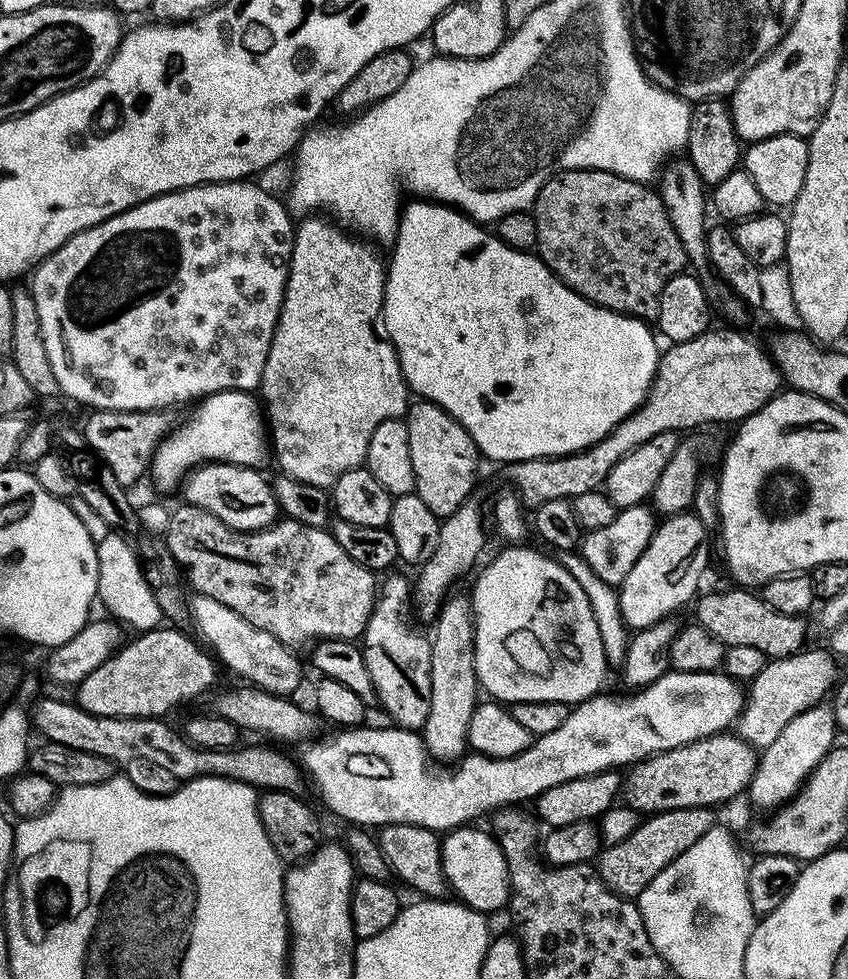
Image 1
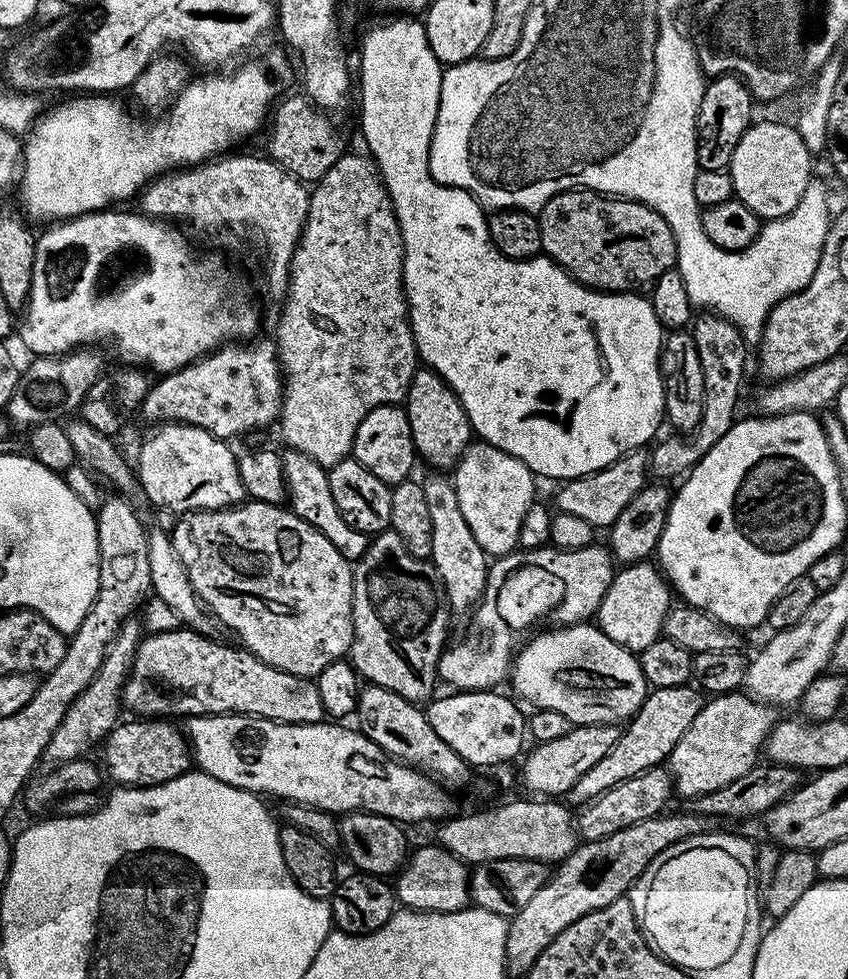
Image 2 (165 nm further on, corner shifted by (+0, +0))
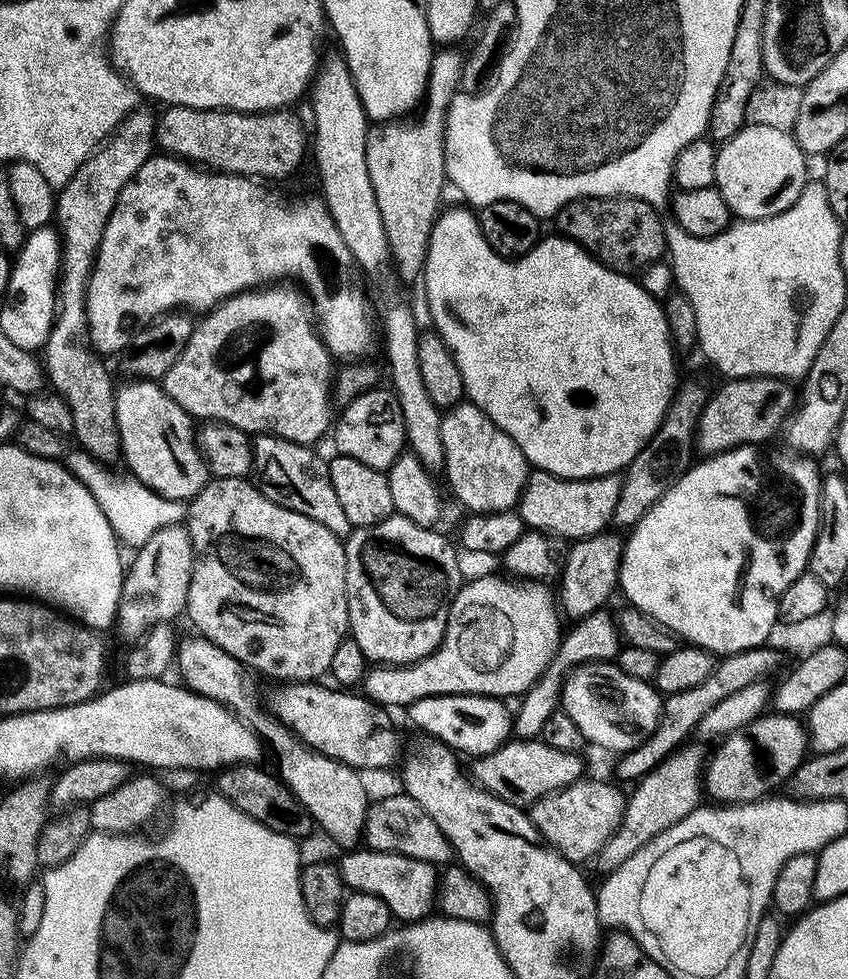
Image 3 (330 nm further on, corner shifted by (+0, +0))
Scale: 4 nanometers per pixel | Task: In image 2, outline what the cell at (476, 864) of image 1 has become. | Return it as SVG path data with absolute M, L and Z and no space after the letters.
M435 842L424 844L409 855L394 880L397 901L414 912L460 912L469 907L469 865L463 864L454 854Z

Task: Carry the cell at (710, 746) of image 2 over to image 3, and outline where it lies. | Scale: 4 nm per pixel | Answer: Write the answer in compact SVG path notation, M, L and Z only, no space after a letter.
M685 743L670 753L650 774L635 781L636 788L627 797L622 814L622 822L616 833L609 838L606 846L594 858L594 865L600 874L607 874L618 870L626 858L637 855L648 843L659 841L660 836L670 830L682 818L686 818L696 808L701 807L702 777L706 767L706 752L699 748L699 743Z

